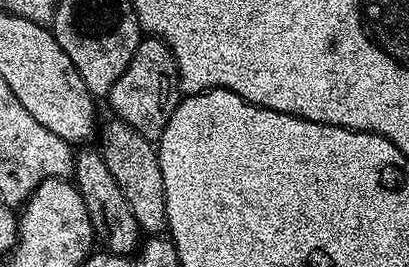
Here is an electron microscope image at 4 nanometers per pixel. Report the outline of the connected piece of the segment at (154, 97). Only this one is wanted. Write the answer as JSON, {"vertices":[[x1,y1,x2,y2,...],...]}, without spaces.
{"vertices":[[144,37,138,49,134,49,134,57,130,65,126,65,126,73,122,73,122,77,118,77,116,84,108,90,106,102,112,106,111,114,115,118,142,133,142,137,156,141,166,129,181,98,180,76,176,74,172,51,162,39]]}

